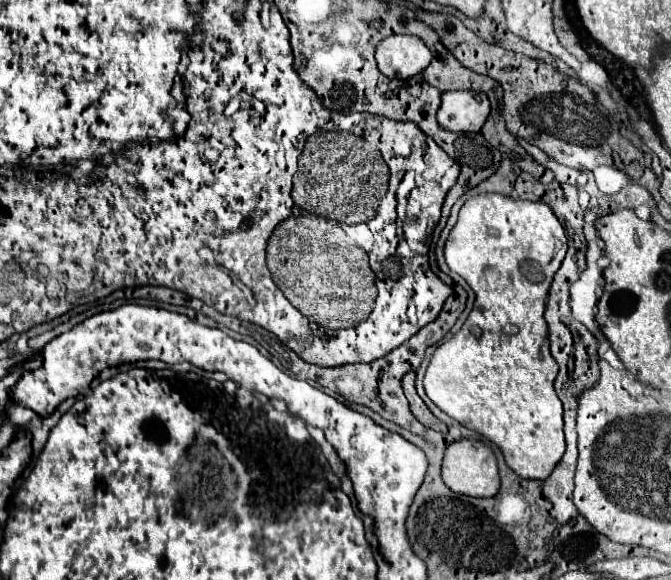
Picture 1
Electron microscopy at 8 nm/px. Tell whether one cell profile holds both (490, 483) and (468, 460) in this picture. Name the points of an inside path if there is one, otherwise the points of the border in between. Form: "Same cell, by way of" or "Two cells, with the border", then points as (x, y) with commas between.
Same cell, by way of (481, 474)

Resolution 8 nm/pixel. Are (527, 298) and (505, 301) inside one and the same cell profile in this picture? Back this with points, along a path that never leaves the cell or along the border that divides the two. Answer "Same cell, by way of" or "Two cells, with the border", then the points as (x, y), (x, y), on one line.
Same cell, by way of (528, 305), (519, 313)

